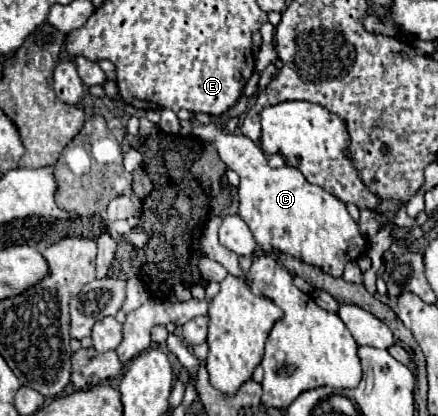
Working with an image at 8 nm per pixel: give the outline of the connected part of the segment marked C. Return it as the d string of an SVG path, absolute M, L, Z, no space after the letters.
M218 124L192 126L190 134L212 142L216 146L220 158L224 160L224 164L240 176L240 186L238 186L240 218L248 224L248 228L252 230L258 246L264 252L268 252L268 254L272 254L272 252L286 252L286 254L290 254L294 258L300 258L306 264L322 268L326 274L330 274L334 278L342 276L346 262L358 260L366 252L368 242L362 236L362 232L358 228L358 222L348 214L346 206L336 196L332 196L330 192L322 190L320 186L310 184L302 176L302 172L298 168L290 168L290 166L272 168L268 164L266 154L260 150L260 146L256 146L252 140L246 140L242 134L226 134Z

